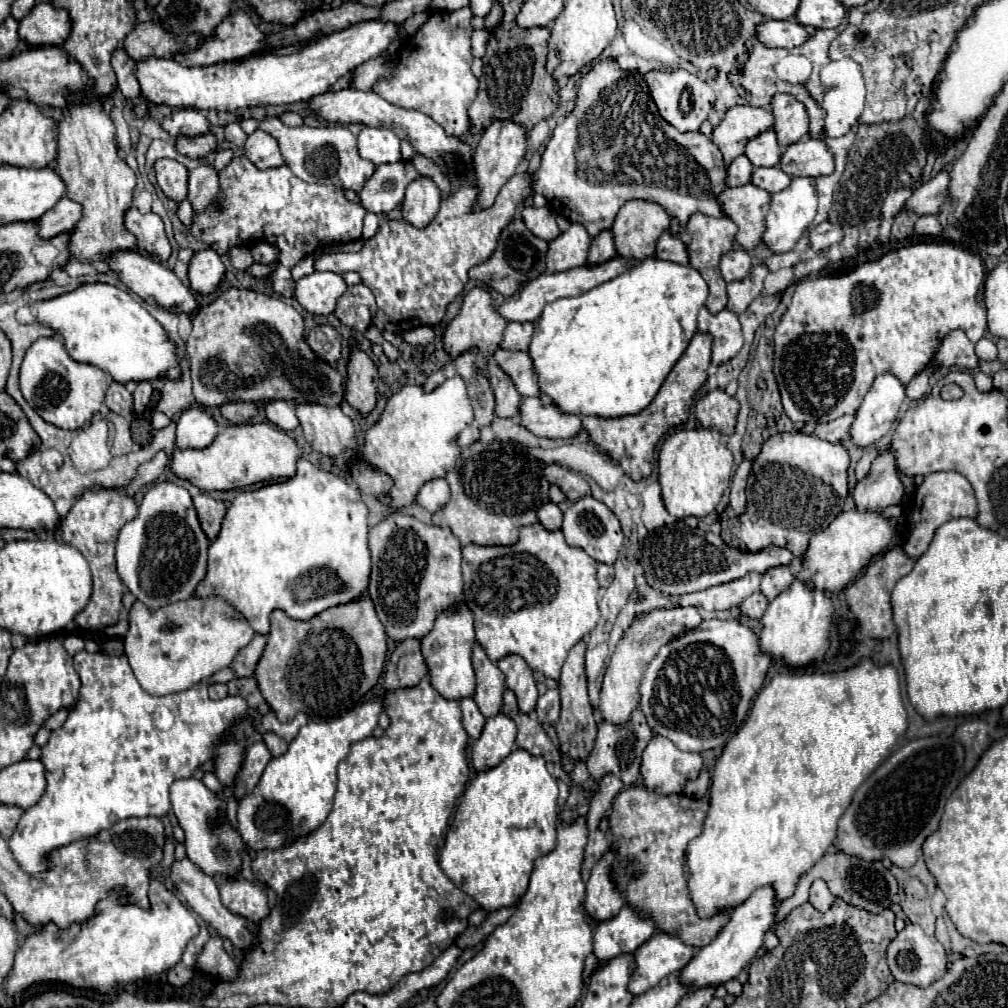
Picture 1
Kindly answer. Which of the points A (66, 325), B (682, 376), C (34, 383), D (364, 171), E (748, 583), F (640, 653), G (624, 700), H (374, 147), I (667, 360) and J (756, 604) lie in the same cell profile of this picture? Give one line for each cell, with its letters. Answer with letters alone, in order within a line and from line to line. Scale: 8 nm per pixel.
A
B
C
D
E
F G
H
I
J

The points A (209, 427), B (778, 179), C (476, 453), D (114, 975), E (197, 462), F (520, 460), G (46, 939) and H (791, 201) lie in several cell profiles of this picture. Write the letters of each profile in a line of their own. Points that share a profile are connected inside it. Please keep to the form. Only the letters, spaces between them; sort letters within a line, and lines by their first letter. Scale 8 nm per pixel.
A
B
C F
D G
E
H

